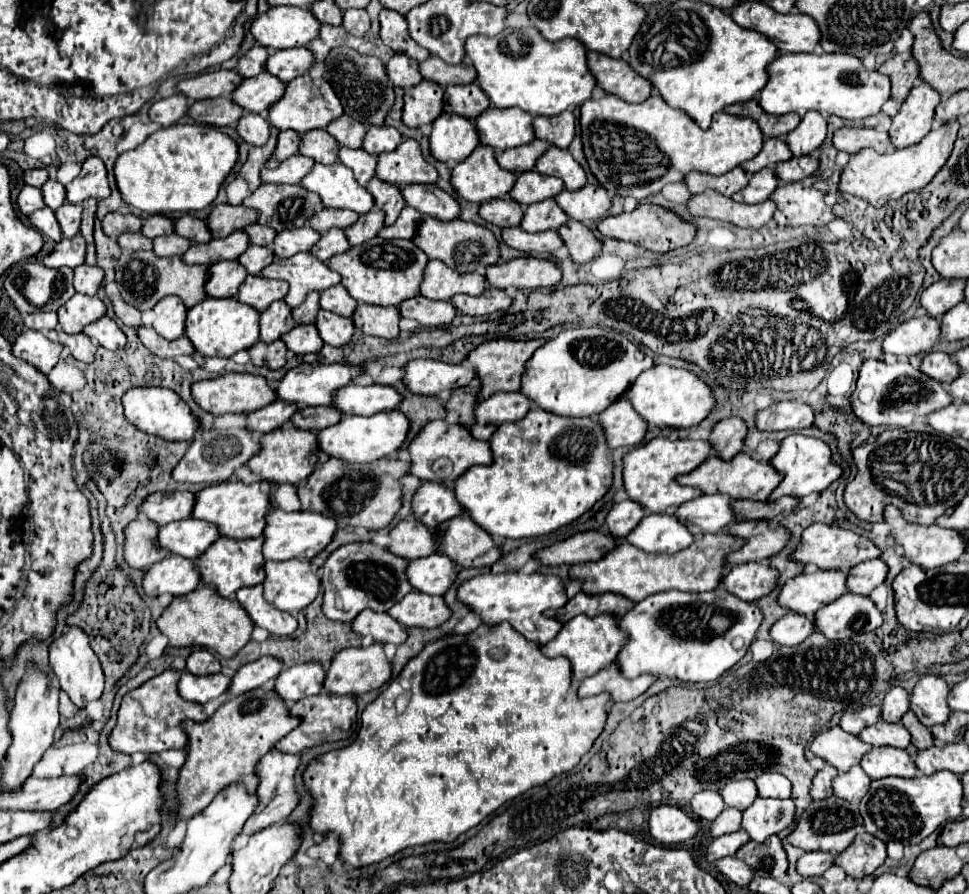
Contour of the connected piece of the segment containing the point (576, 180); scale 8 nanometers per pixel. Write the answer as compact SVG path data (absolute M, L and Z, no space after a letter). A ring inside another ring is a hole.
M551 146L547 154L537 160L535 170L547 176L559 176L565 182L567 190L579 190L587 184L587 174L581 164L573 160L569 150L559 150L557 146Z

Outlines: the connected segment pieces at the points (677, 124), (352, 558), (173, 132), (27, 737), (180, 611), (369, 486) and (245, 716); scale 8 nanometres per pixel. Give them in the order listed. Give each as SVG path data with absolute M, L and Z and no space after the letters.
M611 94L601 100L583 102L581 134L587 162L601 186L637 200L657 194L665 184L683 180L693 170L717 176L727 174L755 158L765 142L755 122L735 118L727 112L717 112L713 124L701 130L693 118L683 114L683 110L667 106L659 94L653 94L641 104L623 102Z
M355 542L337 548L323 566L323 614L331 620L351 622L365 608L387 612L395 602L413 590L405 576L407 564L409 562L405 558L399 558L371 542Z
M173 124L173 126L169 126L169 128L161 128L161 130L153 132L153 134L151 134L143 144L141 144L141 146L137 146L137 148L133 148L133 150L127 150L127 152L123 152L123 154L117 158L117 162L115 162L115 178L117 178L117 186L119 186L119 192L121 192L123 200L125 200L129 206L139 208L139 210L143 210L143 212L147 212L147 214L197 212L197 210L207 208L207 206L217 198L217 192L219 192L219 188L221 188L223 180L231 174L231 170L235 168L237 160L239 160L239 148L237 148L237 142L235 142L231 136L223 134L221 130L217 130L217 128L213 128L213 126L203 126L203 124Z
M33 662L27 664L27 670L21 678L21 684L17 686L15 694L15 706L11 710L11 734L13 734L13 744L7 750L7 764L3 766L3 784L1 790L17 790L21 784L31 776L33 766L41 760L43 752L53 744L55 730L59 726L59 682L55 674L39 670Z
M199 586L189 594L175 596L173 602L155 620L155 624L159 632L169 638L171 648L203 646L207 650L217 652L223 658L235 656L251 640L253 630L253 620L239 606L239 602L219 596L211 586Z
M329 458L317 466L307 478L305 486L297 486L301 510L325 514L335 518L339 526L365 528L369 532L385 528L395 512L401 508L401 484L399 478L407 474L407 462L403 460L377 460L369 464L345 464Z
M251 690L243 696L231 698L217 708L217 712L197 724L193 720L183 720L183 732L187 732L187 760L179 770L175 796L177 796L177 820L185 820L205 806L219 794L219 790L227 788L231 782L243 782L247 792L255 792L257 776L253 772L257 760L271 750L279 738L287 736L299 718L289 716L285 702L273 690Z

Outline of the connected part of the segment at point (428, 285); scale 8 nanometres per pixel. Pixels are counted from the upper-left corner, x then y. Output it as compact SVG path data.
M431 260L425 270L421 294L429 300L451 300L455 294L479 296L487 288L487 280L481 272L457 274L439 260Z

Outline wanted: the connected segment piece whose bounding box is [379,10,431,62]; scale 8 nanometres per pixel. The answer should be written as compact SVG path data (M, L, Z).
M381 10L379 14L381 22L381 38L383 42L397 54L405 54L417 62L423 62L423 58L429 58L431 52L419 46L409 34L407 34L407 18L401 16L395 10Z

